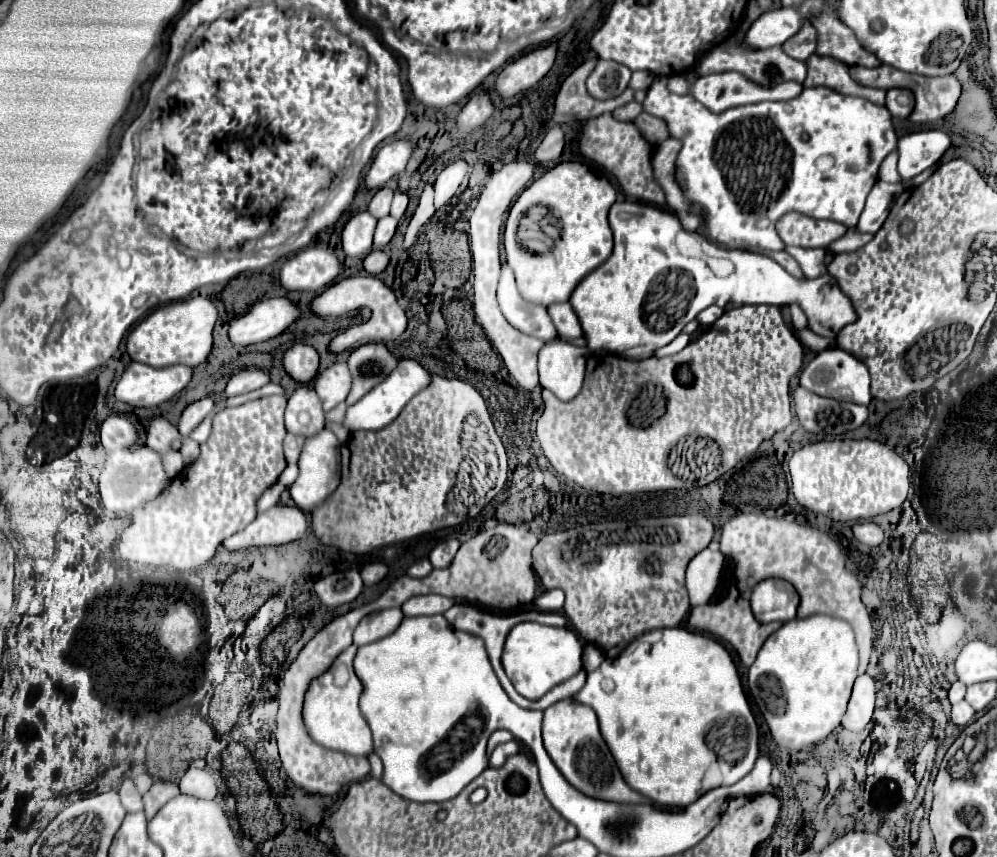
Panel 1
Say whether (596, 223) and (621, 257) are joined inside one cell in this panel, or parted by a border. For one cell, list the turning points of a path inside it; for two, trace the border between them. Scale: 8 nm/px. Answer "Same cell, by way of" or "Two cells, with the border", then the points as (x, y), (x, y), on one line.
Two cells, with the border (569, 302), (577, 285), (611, 256), (614, 239), (608, 222), (608, 212), (613, 203), (616, 202)

